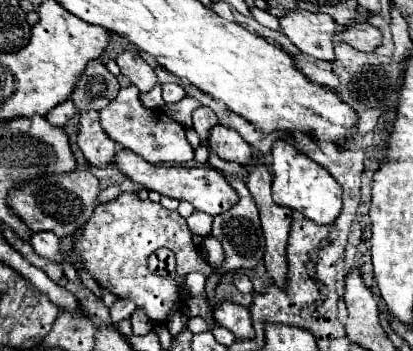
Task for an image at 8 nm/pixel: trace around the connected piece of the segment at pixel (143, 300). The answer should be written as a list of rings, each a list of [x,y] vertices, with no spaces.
[[[121,192],[115,200],[99,204],[91,220],[73,234],[73,246],[69,250],[69,256],[63,256],[61,238],[55,232],[33,234],[31,246],[39,256],[55,260],[55,264],[59,264],[61,268],[67,260],[71,266],[77,266],[81,262],[99,286],[107,288],[111,294],[123,300],[135,302],[135,306],[145,310],[149,320],[155,324],[167,324],[171,312],[185,310],[185,302],[179,280],[161,278],[149,272],[147,258],[151,252],[161,246],[171,248],[177,258],[179,278],[185,278],[191,272],[201,272],[209,278],[215,272],[215,268],[201,256],[201,248],[193,242],[187,220],[177,210],[167,210],[151,200],[139,200],[135,192]]]

